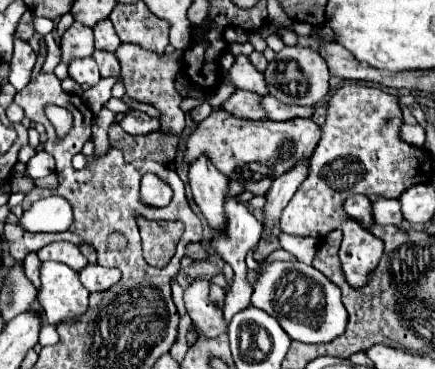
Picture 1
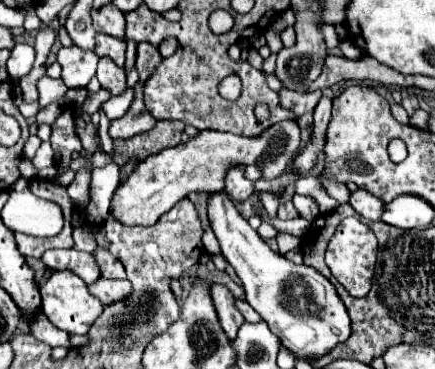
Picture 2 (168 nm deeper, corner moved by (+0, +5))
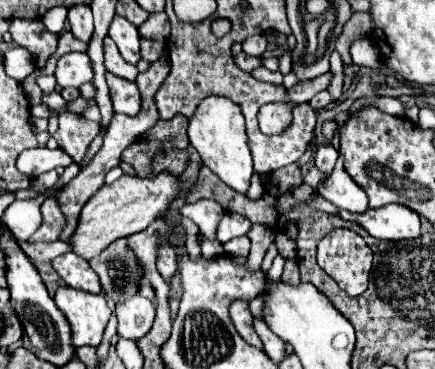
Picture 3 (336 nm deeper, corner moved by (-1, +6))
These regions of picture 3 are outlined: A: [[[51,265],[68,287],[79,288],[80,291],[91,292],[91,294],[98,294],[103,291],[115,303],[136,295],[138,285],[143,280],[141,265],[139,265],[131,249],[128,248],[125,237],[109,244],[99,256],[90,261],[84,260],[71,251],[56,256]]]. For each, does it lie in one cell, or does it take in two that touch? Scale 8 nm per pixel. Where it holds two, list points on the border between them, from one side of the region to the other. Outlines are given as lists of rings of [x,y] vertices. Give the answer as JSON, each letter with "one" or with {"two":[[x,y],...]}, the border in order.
{"A":{"two":[[89,261],[90,267],[99,278],[102,290]]}}

